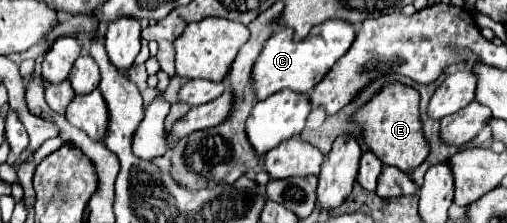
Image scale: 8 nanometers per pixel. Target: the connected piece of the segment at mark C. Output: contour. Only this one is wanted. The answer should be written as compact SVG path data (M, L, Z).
M337 19L313 27L311 33L299 43L293 41L293 31L289 31L287 27L277 29L277 33L265 43L253 67L255 97L261 101L281 89L291 89L295 93L309 93L323 79L323 75L335 65L335 61L349 51L353 41L355 41L355 27L351 23Z

